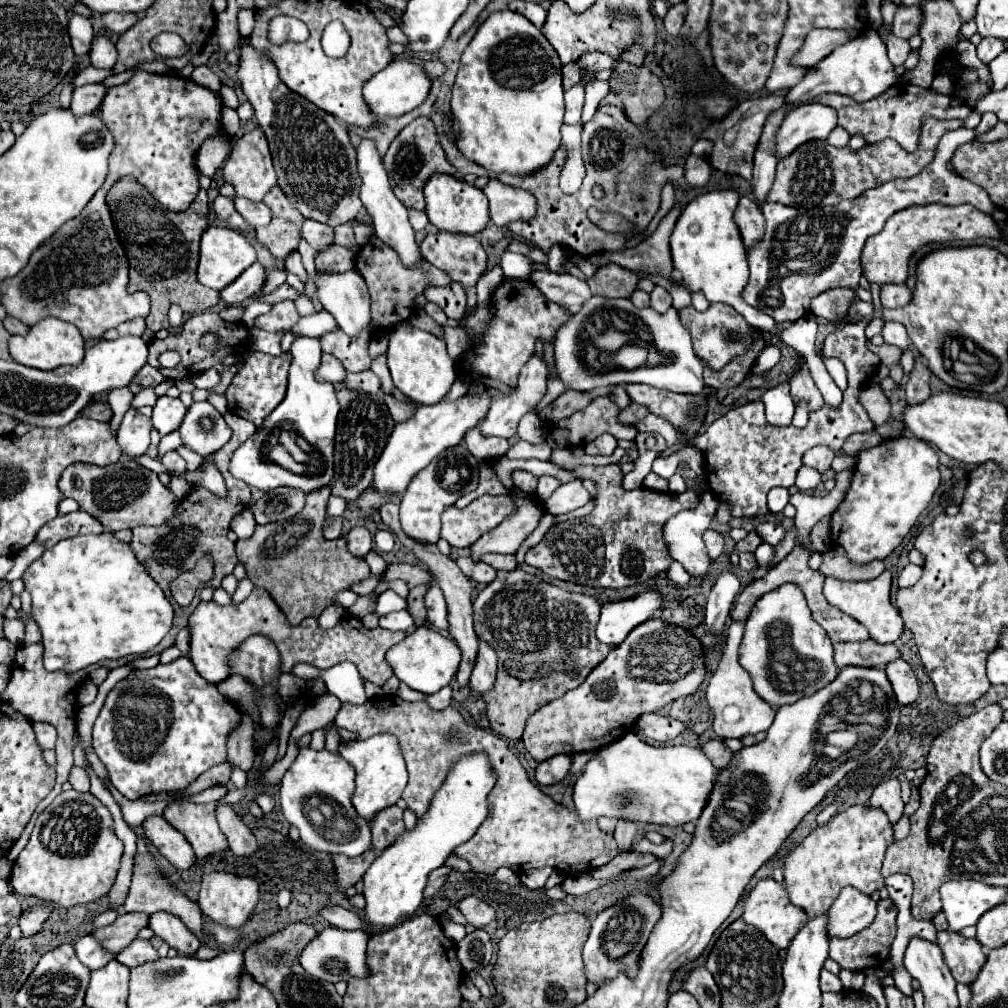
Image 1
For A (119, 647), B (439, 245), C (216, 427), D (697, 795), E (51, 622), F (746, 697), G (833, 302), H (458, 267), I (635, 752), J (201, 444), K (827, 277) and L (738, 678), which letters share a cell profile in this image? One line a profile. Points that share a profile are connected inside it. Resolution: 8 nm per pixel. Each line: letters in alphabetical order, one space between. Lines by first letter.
A E
B H
C J
D I
F L
G
K

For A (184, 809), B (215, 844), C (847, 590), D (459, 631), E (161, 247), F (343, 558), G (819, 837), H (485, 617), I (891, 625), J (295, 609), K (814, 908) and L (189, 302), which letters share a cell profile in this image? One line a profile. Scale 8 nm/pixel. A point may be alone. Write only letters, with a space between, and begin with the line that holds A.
A B
C I
D
E L
F J
G K
H

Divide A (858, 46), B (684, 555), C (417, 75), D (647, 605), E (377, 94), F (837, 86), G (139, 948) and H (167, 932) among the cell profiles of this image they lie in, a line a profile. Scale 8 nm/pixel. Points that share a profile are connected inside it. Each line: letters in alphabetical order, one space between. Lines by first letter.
A F
B
C E
D
G
H

